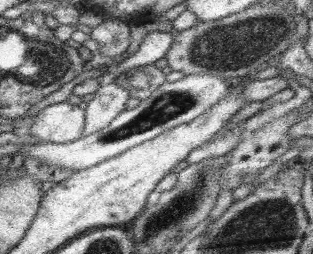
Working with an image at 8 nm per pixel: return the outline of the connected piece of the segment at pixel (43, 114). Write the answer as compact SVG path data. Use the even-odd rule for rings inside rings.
M65 100L43 108L33 116L30 135L36 141L67 143L82 137L84 109Z

